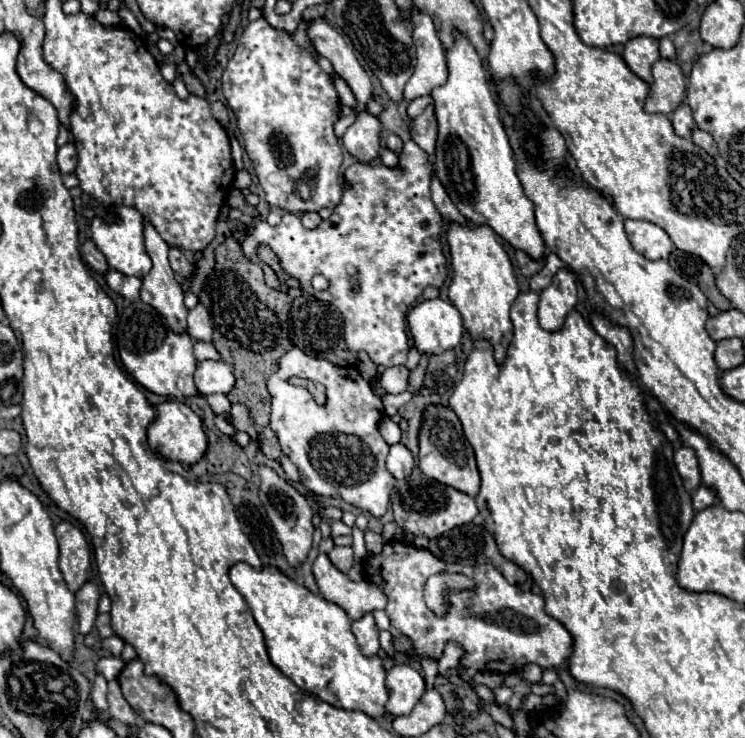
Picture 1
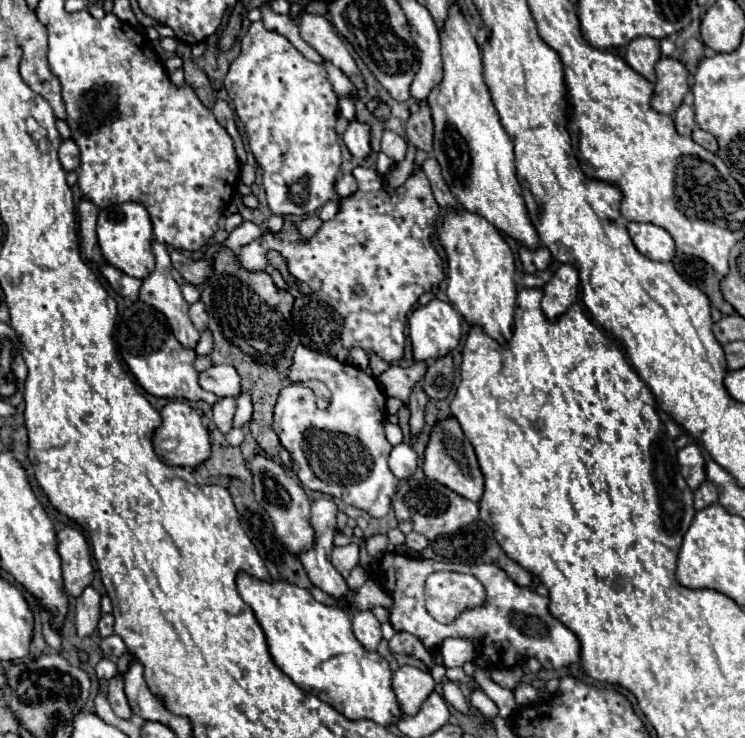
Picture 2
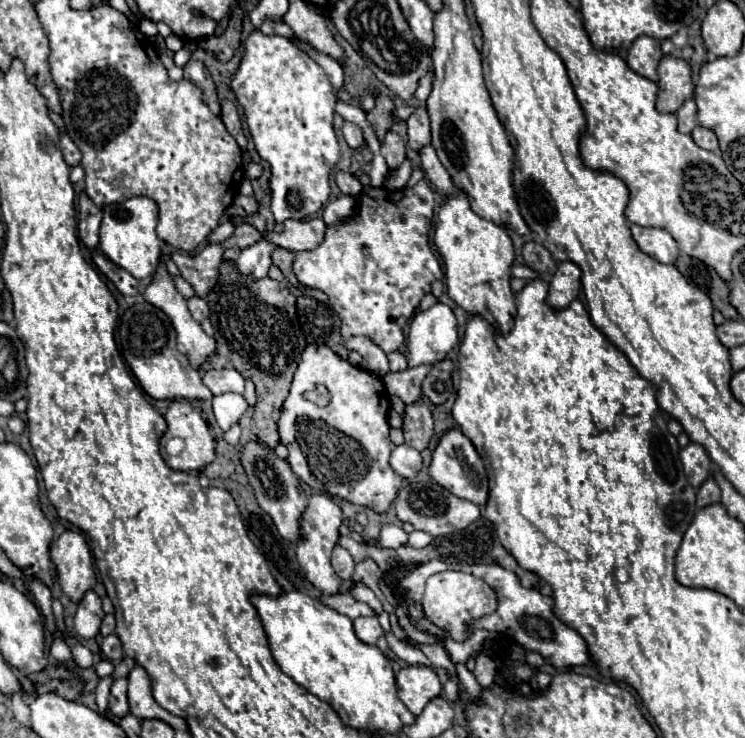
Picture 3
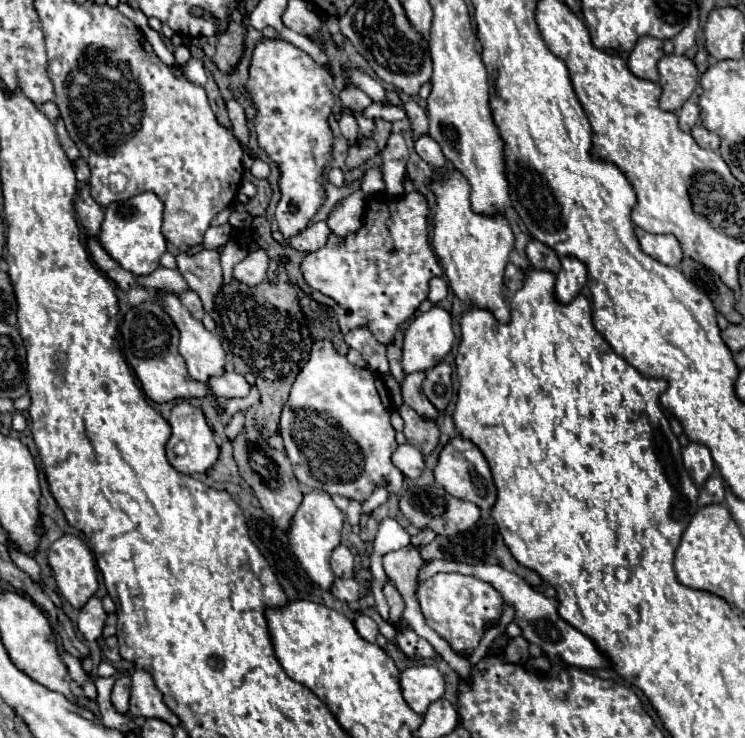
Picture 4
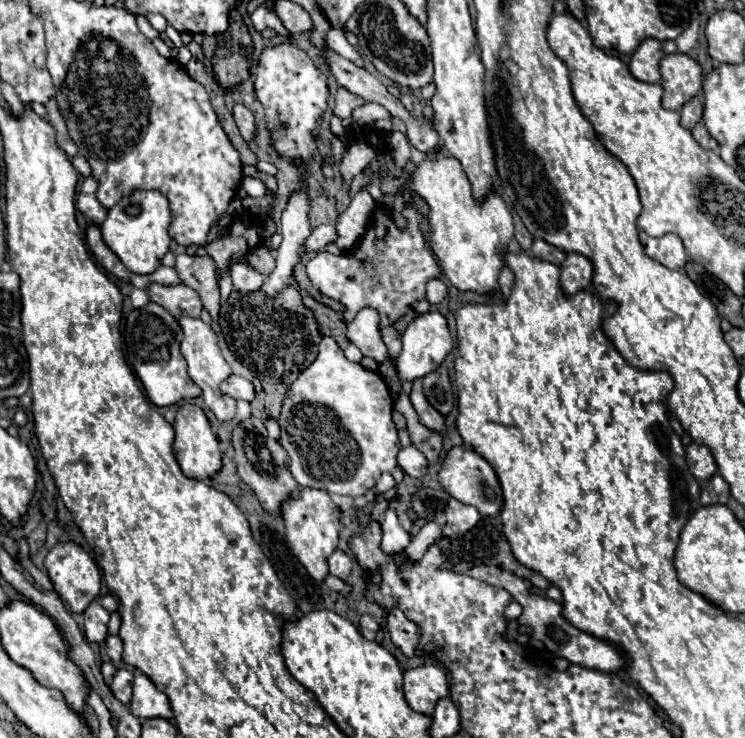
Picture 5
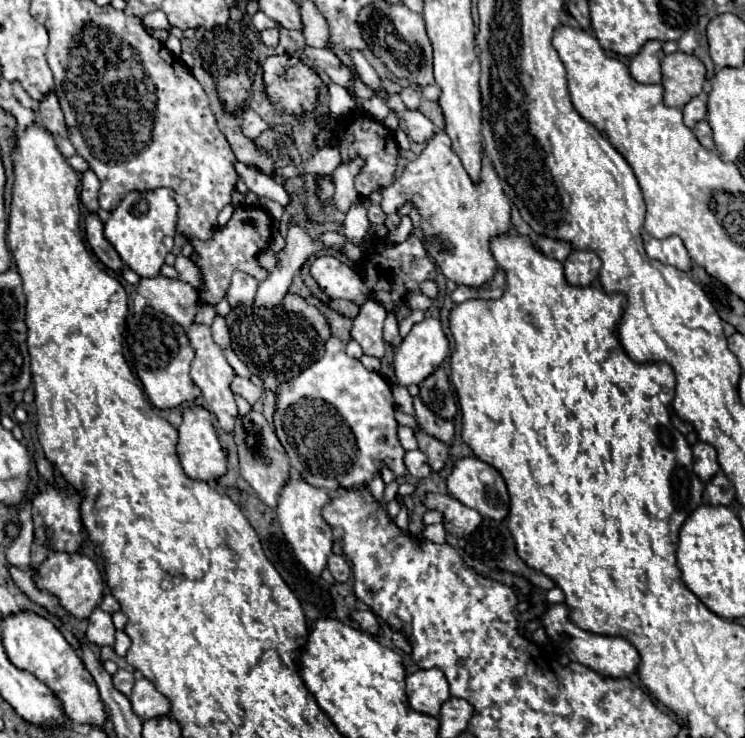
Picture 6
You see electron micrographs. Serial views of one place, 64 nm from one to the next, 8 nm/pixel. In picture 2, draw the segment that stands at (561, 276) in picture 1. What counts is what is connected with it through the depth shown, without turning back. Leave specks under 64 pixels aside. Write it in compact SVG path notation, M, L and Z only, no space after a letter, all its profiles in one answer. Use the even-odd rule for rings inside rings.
M560 264L552 280L544 286L542 312L546 320L562 316L578 298L578 272L570 264Z

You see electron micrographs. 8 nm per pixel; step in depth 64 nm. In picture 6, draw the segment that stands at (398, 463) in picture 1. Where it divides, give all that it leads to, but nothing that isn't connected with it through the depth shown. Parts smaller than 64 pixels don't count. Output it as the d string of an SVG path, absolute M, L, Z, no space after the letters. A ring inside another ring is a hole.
M420 450L406 452L406 454L404 454L404 466L406 466L406 470L408 470L414 478L426 478L426 476L430 476L430 472L432 472L432 468L428 466L428 460L426 460L424 452L420 452Z

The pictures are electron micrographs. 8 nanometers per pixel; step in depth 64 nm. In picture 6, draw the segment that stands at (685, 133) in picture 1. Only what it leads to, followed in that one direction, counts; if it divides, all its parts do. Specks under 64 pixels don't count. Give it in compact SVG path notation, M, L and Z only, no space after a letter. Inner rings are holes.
M692 98L686 106L684 106L684 124L688 126L688 128L694 128L700 120L704 120L706 118L706 102L702 100L702 98Z

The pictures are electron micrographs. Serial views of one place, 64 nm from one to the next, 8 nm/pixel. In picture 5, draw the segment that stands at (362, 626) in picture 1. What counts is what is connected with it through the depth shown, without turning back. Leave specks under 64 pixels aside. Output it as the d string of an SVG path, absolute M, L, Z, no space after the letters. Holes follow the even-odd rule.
M364 614L364 616L360 618L360 622L358 622L358 630L360 630L360 634L362 634L366 640L374 640L374 638L376 638L376 632L380 630L380 626L378 626L378 622L376 622L372 616Z

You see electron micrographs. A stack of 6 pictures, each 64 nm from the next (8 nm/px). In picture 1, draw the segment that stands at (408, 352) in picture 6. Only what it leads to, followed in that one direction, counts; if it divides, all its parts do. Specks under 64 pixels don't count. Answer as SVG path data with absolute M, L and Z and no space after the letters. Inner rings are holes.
M442 298L416 304L408 316L414 346L420 354L442 354L462 340L462 314Z

